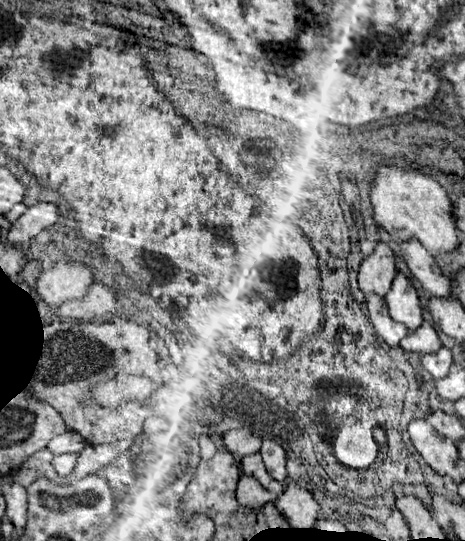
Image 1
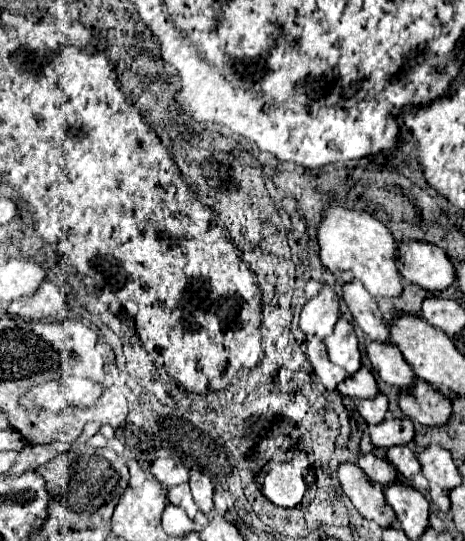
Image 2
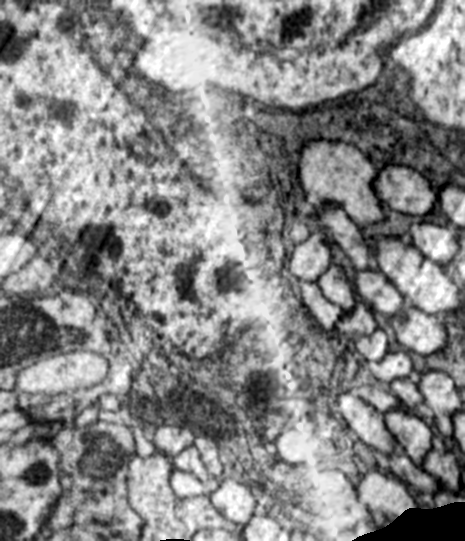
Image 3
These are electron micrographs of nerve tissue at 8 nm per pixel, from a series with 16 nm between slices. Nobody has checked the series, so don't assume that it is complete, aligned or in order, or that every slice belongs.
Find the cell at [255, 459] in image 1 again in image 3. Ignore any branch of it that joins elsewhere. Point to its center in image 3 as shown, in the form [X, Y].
[190, 461]

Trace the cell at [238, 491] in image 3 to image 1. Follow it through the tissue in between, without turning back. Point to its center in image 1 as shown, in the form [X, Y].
[298, 507]

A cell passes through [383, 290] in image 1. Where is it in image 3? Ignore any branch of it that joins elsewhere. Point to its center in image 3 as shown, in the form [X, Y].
[310, 261]

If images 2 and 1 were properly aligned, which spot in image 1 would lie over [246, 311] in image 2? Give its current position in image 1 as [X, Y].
[303, 276]

